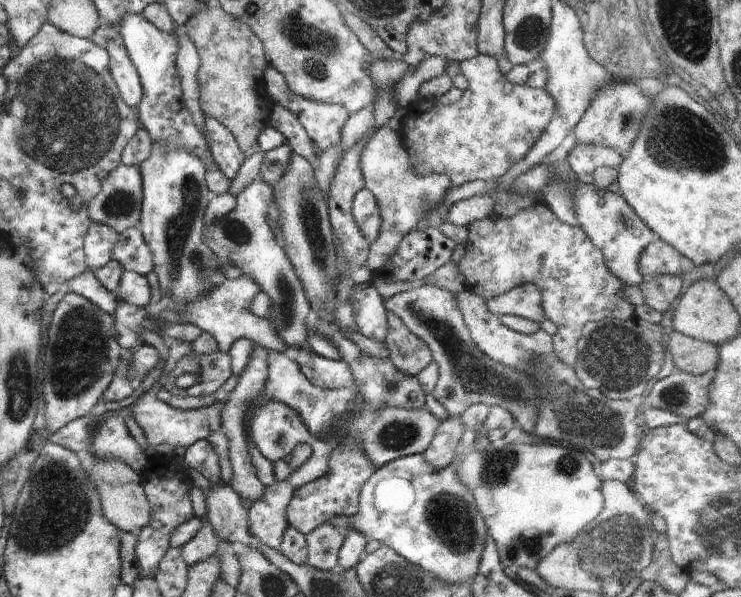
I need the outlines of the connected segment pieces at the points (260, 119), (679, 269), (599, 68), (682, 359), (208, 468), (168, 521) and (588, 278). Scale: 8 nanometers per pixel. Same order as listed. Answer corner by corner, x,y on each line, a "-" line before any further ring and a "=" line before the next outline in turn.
213,4
196,11
186,21
185,29
200,57
197,81
202,112
224,123
233,132
240,150
246,152
262,140
275,105
263,81
268,64
262,41
247,24
=
655,237
642,251
639,269
645,276
688,274
696,265
667,242
=
558,1
551,4
551,9
552,9
552,20
551,20
551,27
549,30
549,41
547,42
547,45
545,46
545,49
543,50
541,56
536,60
536,64
534,63
533,66
537,65
538,62
542,62
545,64
545,69
548,71
548,76
549,76
545,89
552,95
552,98
554,99
555,115
551,118
551,121
548,123
547,128
544,129
544,132
540,135
540,138
535,142
534,145
531,146
531,149
527,152
527,155
524,157
524,164
526,164
526,166
535,167
536,165
542,163
545,160
546,156
556,151
563,144
564,140
566,140
566,138
568,138
568,136
570,136
570,134
574,132
574,128
576,128
577,124
580,122
580,119
582,118
582,116
584,116
586,110
588,110
588,107
590,106
592,99
595,99
597,92
602,87
605,87
606,85
611,85
612,83
615,82
612,75
608,71
606,71
602,65
596,62
596,60
590,57
590,54
588,53
588,50
584,45
584,41
582,41
583,28
581,27
581,22
578,22
578,16
576,16
576,12
574,12
574,10
570,10
570,8
568,8
568,6
564,4
564,2
558,2
=
667,328
670,341
668,349
672,354
675,370
704,374
716,370
720,362
719,348
715,344
699,341
678,331
=
200,439
186,449
184,464
194,468
212,484
221,482
219,456
208,439
=
149,453
148,461
149,463
143,473
142,483
146,498
151,506
151,515
148,524
138,530
139,535
137,536
135,549
140,575
154,577
158,563
162,560
164,553
170,548
169,538
172,531
176,530
183,522
189,522
195,516
195,512
189,497
189,490
191,488
187,487
188,484
184,483
183,486
183,482
178,477
167,479
166,464
158,464
158,462
166,462
166,458
164,456
153,456
=
546,204
534,205
508,218
492,214
481,221
471,222
467,229
469,237
465,244
466,251
457,265
464,275
468,290
483,297
487,302
518,285
530,283
536,286
541,294
545,318
554,322
557,328
557,332
552,336
555,353
562,363
573,369
578,362
578,338
587,322
604,318
624,320
635,315
635,306
622,293
626,284
614,274
610,274
600,249
582,230
582,227
560,222

